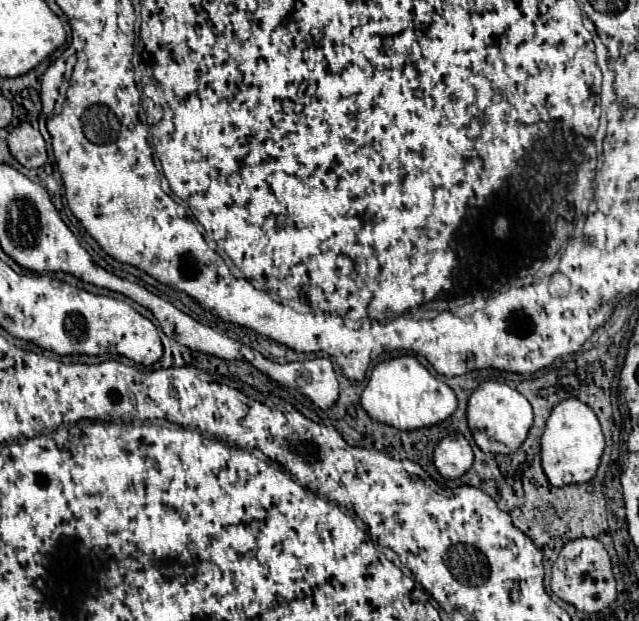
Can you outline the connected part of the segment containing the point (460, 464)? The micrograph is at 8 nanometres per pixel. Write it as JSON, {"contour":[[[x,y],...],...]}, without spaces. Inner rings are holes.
{"contour":[[[452,434],[442,438],[434,450],[434,464],[438,472],[450,480],[466,474],[472,462],[474,462],[472,446],[462,434]]]}

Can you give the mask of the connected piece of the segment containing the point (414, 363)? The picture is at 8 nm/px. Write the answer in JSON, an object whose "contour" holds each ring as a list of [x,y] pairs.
{"contour":[[[400,356],[380,362],[372,370],[360,402],[372,420],[390,424],[398,430],[430,428],[444,422],[456,410],[454,390],[436,380],[414,356]]]}

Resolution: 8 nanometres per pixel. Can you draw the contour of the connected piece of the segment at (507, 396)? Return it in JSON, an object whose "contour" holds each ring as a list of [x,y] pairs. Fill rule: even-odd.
{"contour":[[[484,382],[480,384],[468,402],[468,426],[472,430],[474,442],[482,452],[492,454],[514,454],[526,440],[534,422],[530,402],[514,388],[502,382]]]}

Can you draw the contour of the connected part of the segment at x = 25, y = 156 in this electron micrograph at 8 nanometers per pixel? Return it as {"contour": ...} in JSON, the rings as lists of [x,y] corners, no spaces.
{"contour":[[[28,122],[18,124],[10,136],[8,136],[8,146],[12,156],[26,168],[40,168],[46,164],[46,142],[42,134],[32,128]]]}

